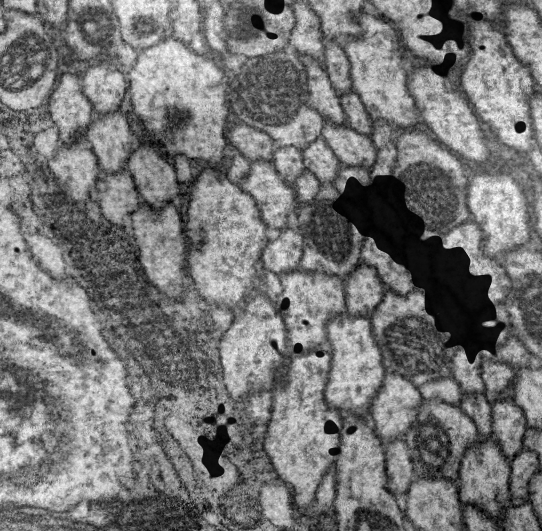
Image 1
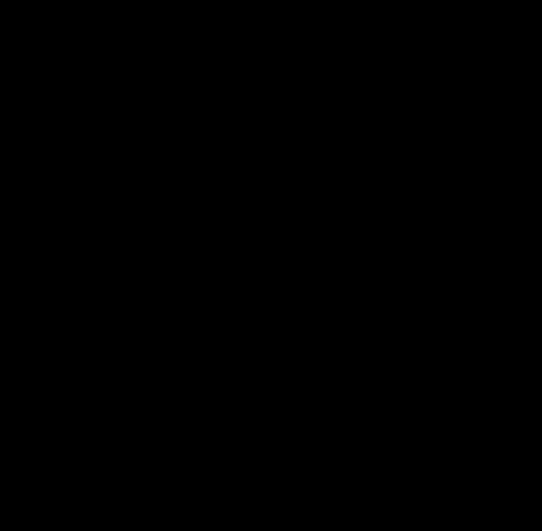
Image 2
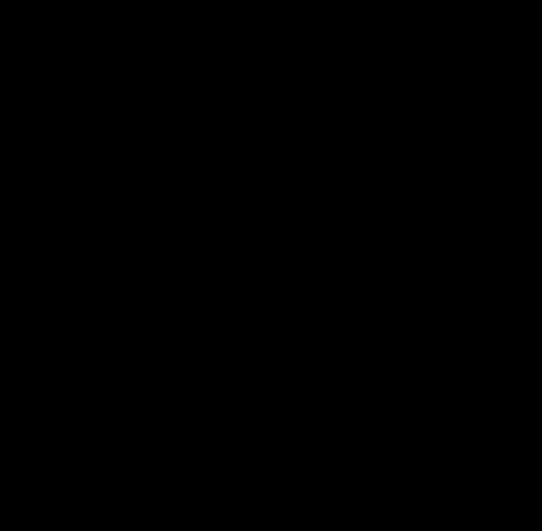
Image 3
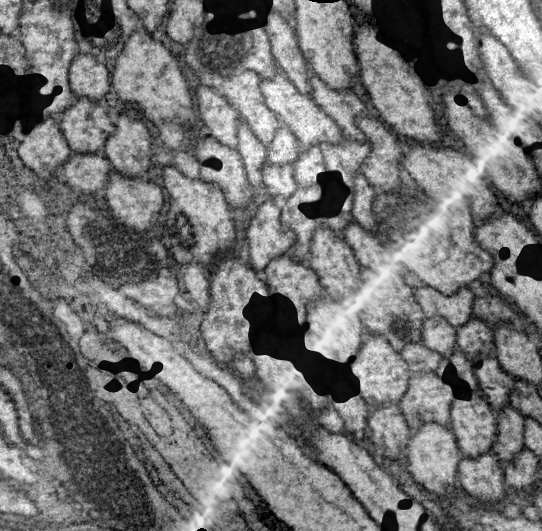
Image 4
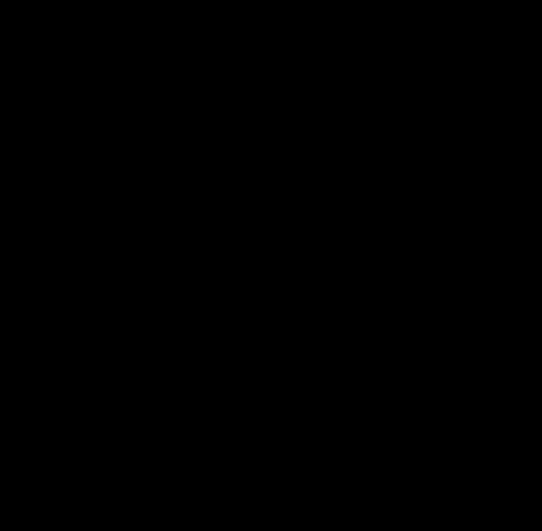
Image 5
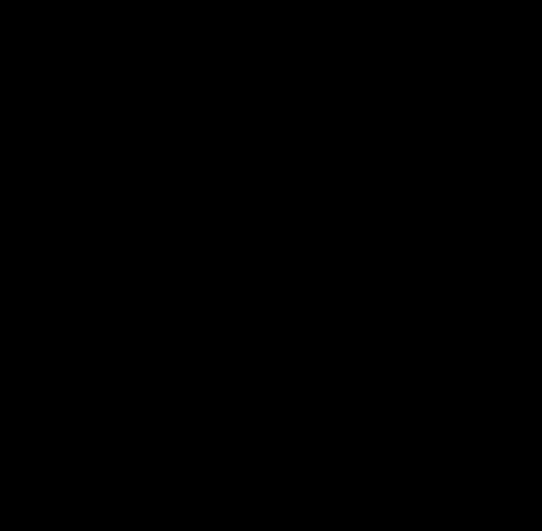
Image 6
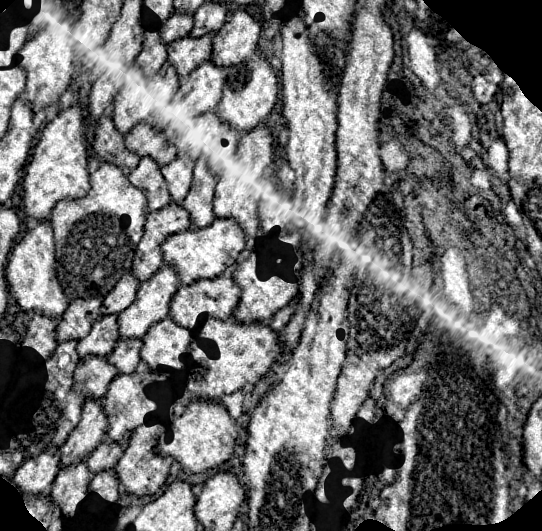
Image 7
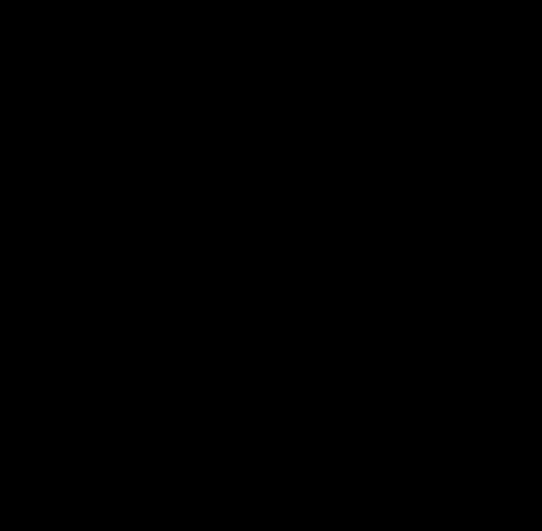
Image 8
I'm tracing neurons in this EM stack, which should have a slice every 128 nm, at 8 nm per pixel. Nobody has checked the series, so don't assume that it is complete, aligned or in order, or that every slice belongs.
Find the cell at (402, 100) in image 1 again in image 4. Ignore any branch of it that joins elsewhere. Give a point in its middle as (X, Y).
(324, 23)

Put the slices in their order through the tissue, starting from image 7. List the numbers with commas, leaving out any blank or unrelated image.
7, 4, 1

